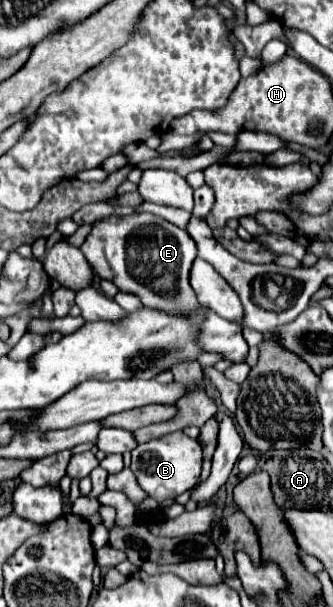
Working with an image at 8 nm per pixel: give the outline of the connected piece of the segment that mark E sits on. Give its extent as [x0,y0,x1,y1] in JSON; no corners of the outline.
[81,212,201,316]

